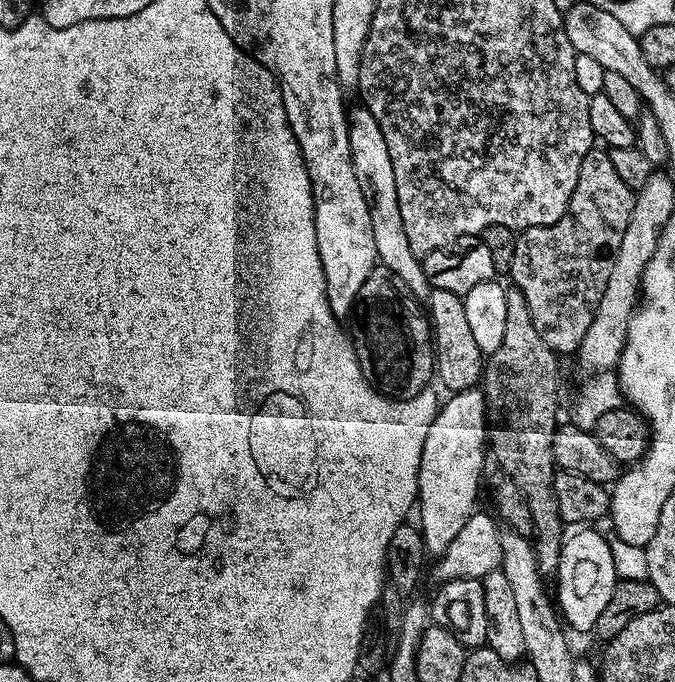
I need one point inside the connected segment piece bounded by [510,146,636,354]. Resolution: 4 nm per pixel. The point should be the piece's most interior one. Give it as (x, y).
(560, 269)

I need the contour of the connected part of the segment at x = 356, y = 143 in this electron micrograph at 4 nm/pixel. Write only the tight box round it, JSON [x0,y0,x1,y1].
[348,106,428,300]

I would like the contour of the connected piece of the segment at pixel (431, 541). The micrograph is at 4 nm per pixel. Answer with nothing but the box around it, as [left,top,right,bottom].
[418,387,486,558]

